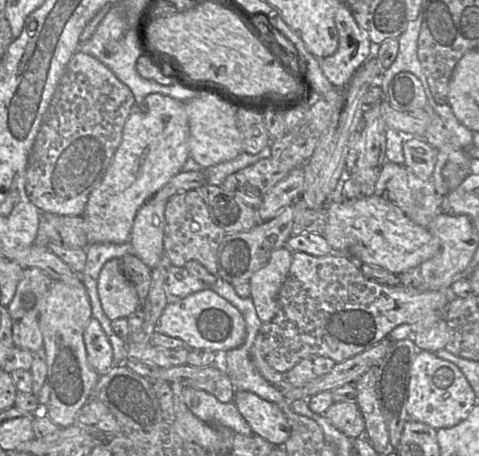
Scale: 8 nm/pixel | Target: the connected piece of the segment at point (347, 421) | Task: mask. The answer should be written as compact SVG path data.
M355 401L333 403L323 416L351 440L365 433L365 422Z

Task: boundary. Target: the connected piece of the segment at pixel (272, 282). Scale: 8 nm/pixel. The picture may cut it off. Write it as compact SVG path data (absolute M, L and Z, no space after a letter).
M287 247L275 250L267 264L256 271L249 280L250 298L262 323L273 320L277 311L277 300L287 278L293 252Z

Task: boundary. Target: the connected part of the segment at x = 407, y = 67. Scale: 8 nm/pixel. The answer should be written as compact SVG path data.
M420 12L417 19L410 22L407 29L397 38L399 42L397 57L389 68L381 72L379 77L382 79L383 85L386 86L390 79L396 74L400 72L411 72L422 81L427 96L429 96L427 80L418 59L417 41L422 19L423 12Z

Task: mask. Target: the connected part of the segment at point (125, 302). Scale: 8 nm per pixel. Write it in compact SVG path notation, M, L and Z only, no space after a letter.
M120 259L105 263L99 274L97 291L102 309L111 321L128 318L142 306L134 285L123 273Z

